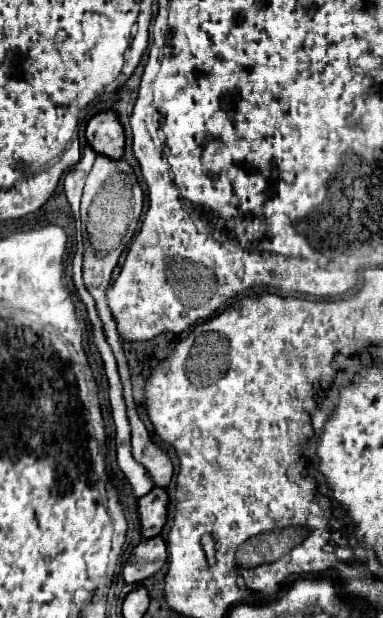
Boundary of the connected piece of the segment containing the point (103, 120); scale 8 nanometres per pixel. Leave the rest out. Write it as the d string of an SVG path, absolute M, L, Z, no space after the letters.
M114 112L96 114L86 126L86 142L98 154L104 154L112 160L122 158L124 154L124 128L118 122Z

